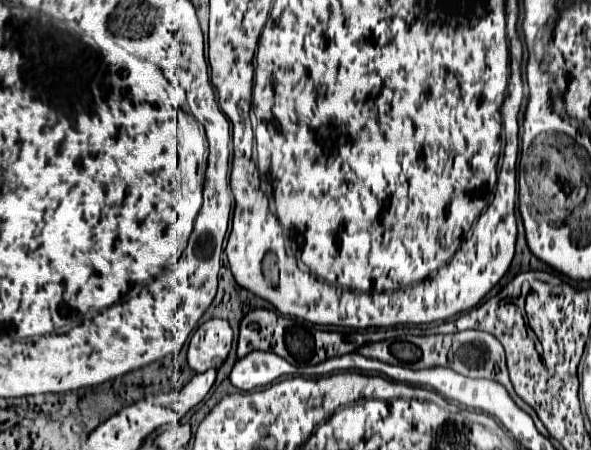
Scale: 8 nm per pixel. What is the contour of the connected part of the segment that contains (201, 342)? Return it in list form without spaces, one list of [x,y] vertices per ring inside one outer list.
[[[208,320],[190,338],[188,364],[194,372],[206,372],[208,368],[220,368],[230,354],[234,332],[228,320]]]

